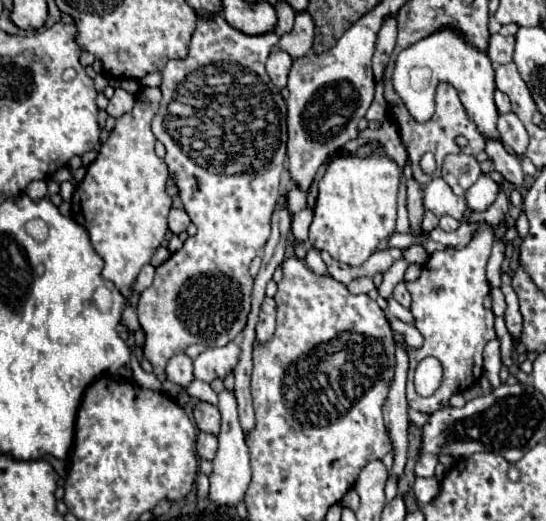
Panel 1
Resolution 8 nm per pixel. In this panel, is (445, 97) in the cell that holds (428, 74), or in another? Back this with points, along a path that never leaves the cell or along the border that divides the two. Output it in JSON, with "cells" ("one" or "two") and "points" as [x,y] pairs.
{"cells":"two","points":[[429,120],[435,113],[435,92],[437,91],[437,86],[442,85],[443,82],[449,83],[457,89],[460,101],[468,114]]}

